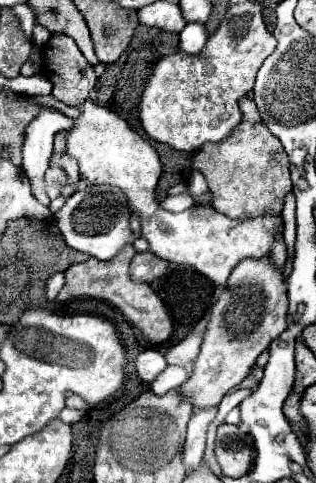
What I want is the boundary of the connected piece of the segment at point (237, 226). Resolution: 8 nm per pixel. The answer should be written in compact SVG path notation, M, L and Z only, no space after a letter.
M91 99L83 101L79 105L79 117L75 119L75 125L71 129L67 129L67 147L65 153L71 155L73 159L77 159L79 163L79 173L81 177L91 183L91 185L113 185L119 187L125 195L127 195L127 203L133 209L133 213L139 215L141 227L143 227L143 237L149 241L151 251L159 257L163 257L165 261L173 261L179 265L189 265L193 269L197 269L199 273L203 273L205 277L209 277L211 281L219 283L219 285L227 285L227 279L231 275L231 271L235 269L235 265L239 265L239 261L243 259L261 259L261 257L269 257L271 255L271 247L275 243L275 235L283 233L283 217L281 215L261 215L257 219L229 219L221 213L217 213L211 205L193 205L191 209L183 211L183 213L171 213L167 209L163 209L157 201L157 181L161 177L161 161L157 151L115 111L101 107L97 103L93 103Z

